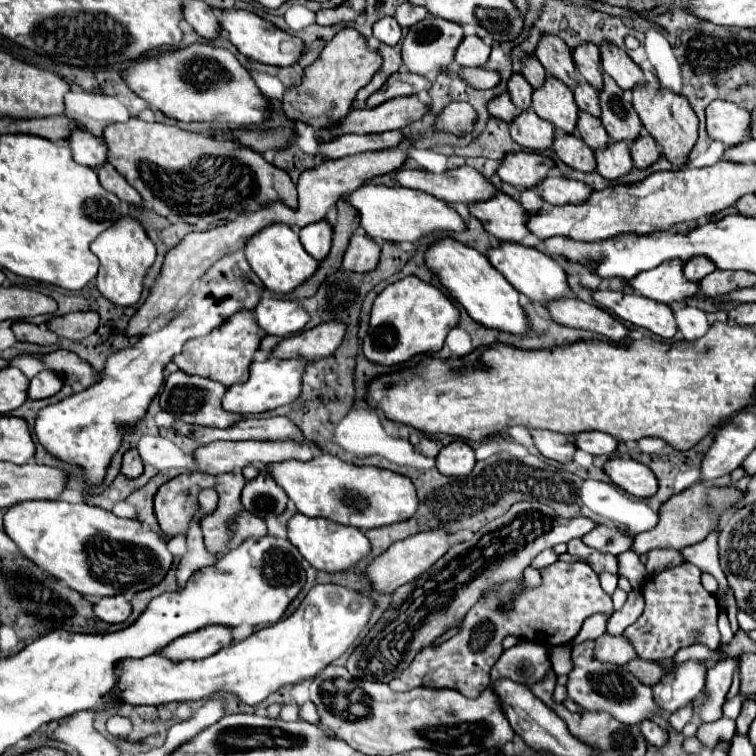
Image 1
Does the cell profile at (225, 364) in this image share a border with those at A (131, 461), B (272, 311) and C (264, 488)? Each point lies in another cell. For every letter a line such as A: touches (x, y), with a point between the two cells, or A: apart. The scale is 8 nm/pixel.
A: apart
B: touches (255, 320)
C: apart

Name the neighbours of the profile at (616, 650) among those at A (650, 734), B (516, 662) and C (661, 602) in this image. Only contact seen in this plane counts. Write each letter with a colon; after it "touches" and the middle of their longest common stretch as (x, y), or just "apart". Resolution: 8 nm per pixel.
A: apart
B: apart
C: touches (630, 644)

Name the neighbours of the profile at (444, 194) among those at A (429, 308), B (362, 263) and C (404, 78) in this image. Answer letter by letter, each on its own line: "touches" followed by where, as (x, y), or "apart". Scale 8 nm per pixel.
A: apart
B: apart
C: apart

